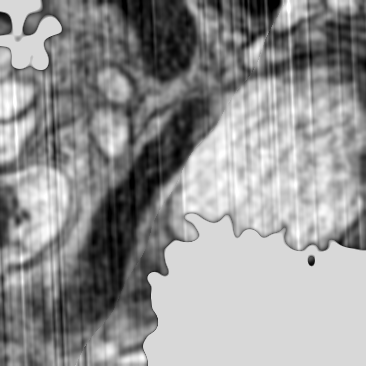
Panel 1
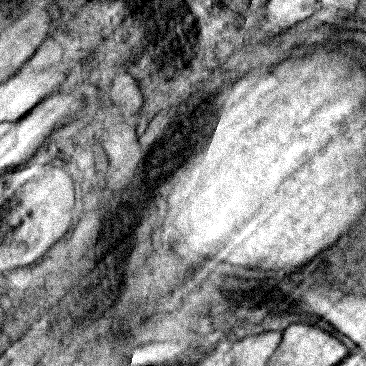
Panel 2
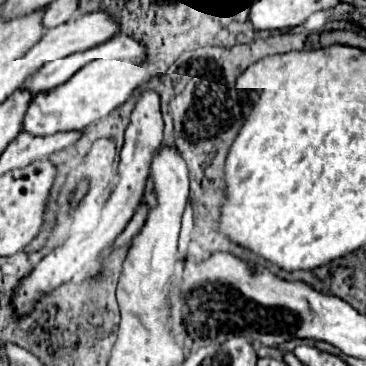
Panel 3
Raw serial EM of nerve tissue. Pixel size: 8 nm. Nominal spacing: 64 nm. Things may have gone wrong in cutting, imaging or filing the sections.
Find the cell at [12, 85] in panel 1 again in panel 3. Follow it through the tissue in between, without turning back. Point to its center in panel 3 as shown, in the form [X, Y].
[79, 34]

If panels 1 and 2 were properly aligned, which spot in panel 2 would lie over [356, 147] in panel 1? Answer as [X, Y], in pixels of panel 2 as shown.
[352, 147]

